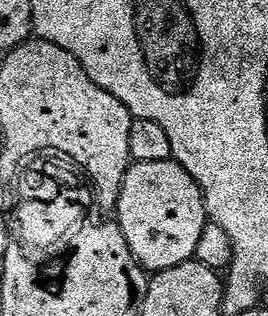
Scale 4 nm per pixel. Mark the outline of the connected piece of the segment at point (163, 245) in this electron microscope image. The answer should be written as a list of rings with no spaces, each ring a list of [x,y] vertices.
[[[173,159],[133,163],[121,186],[115,214],[115,222],[123,237],[127,237],[131,253],[149,273],[190,262],[196,256],[207,222],[199,185],[195,185],[191,173]]]

